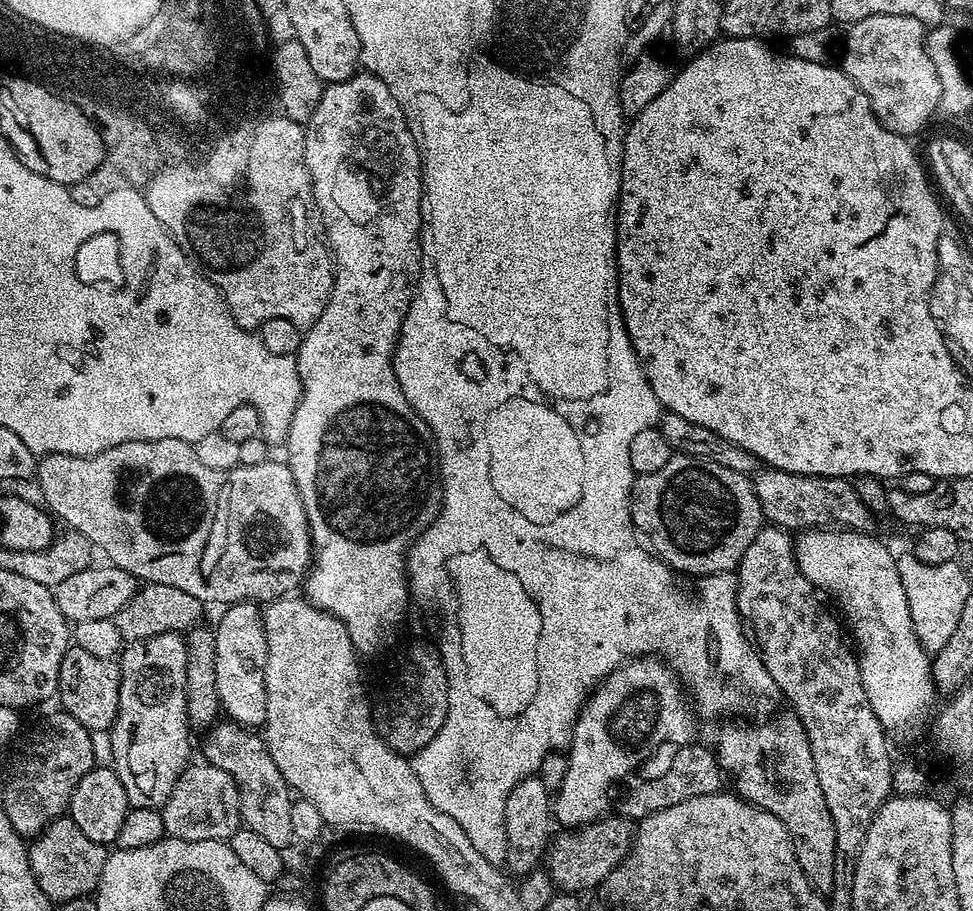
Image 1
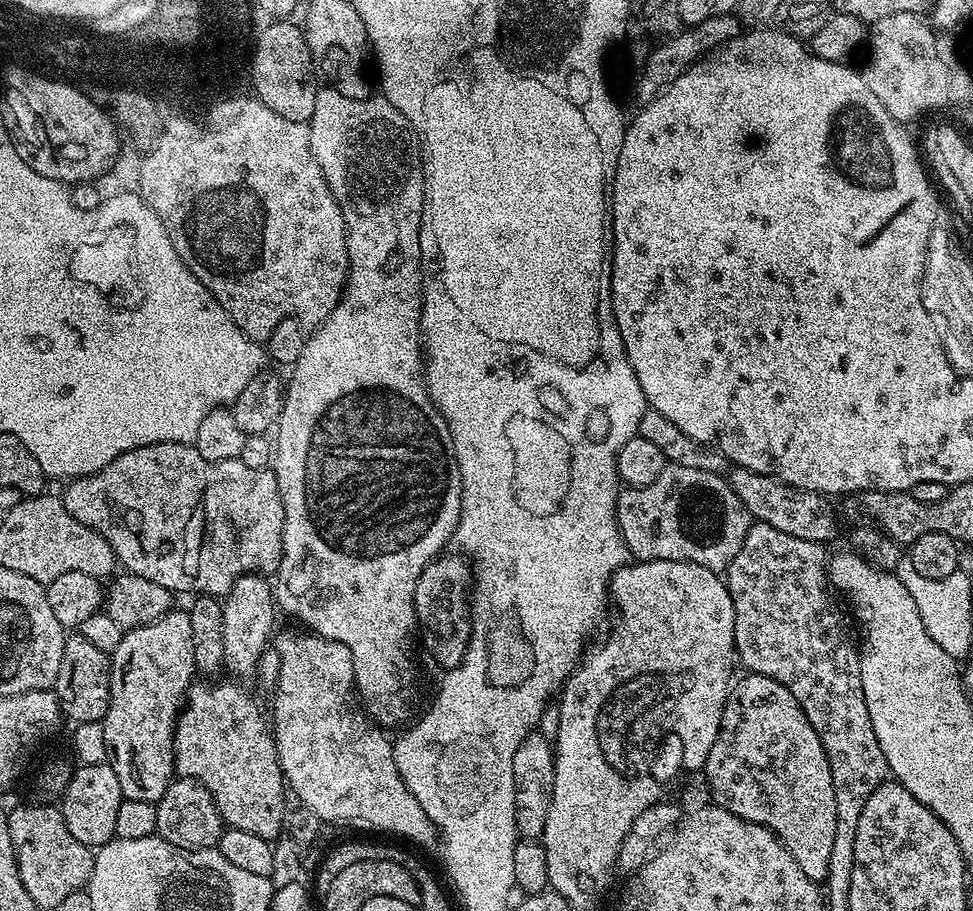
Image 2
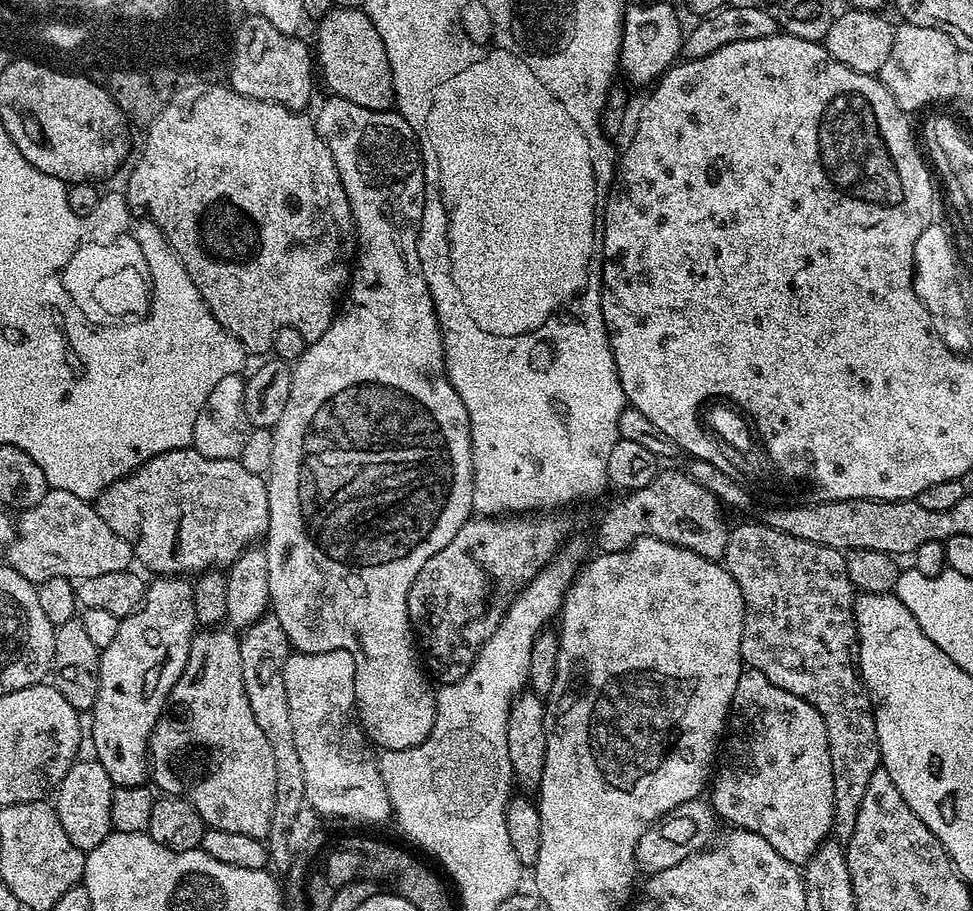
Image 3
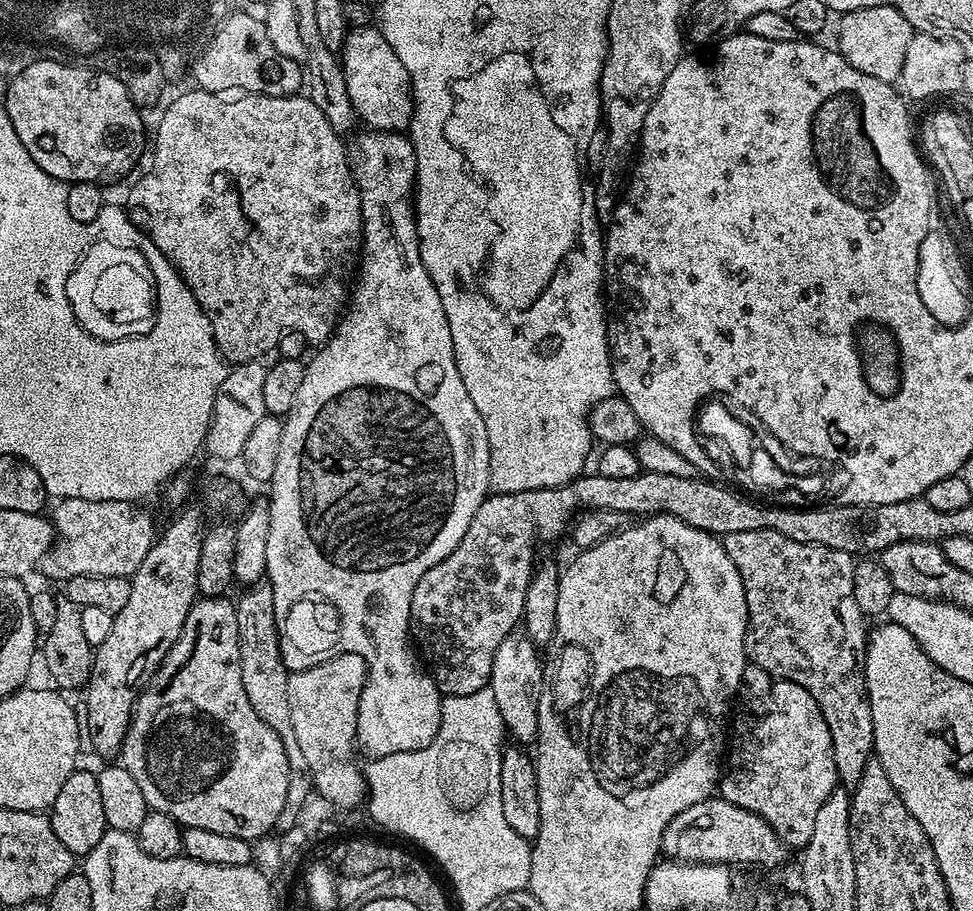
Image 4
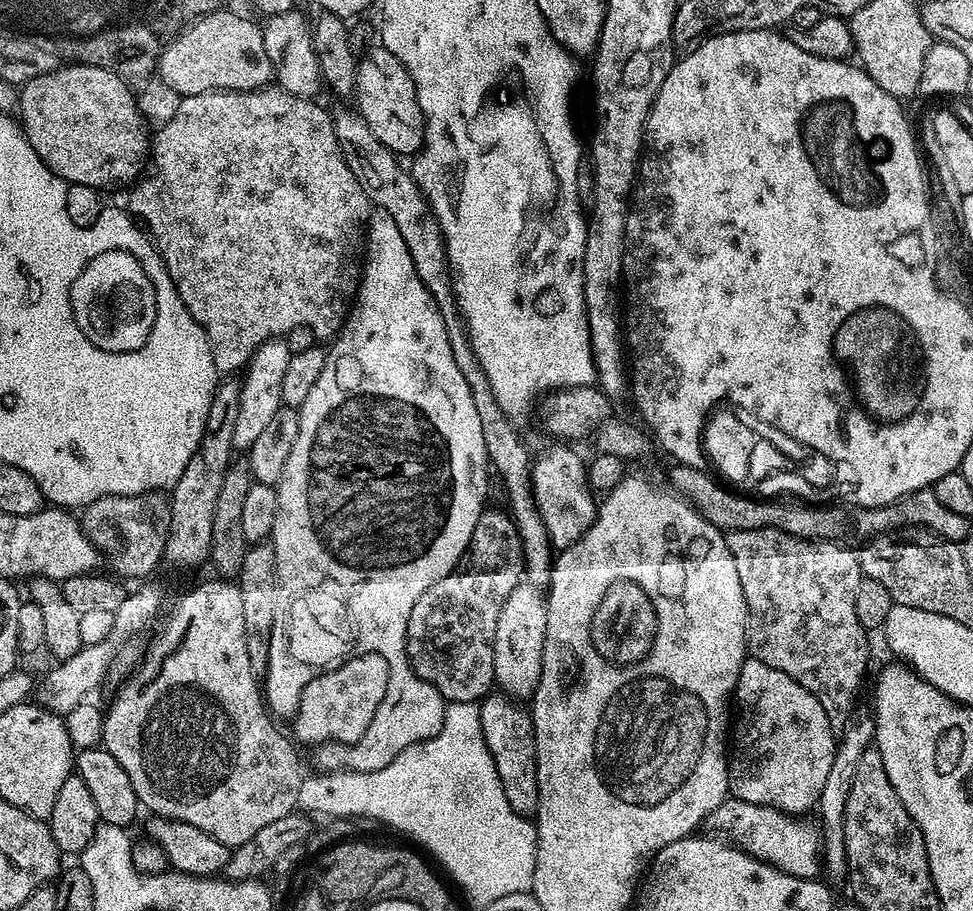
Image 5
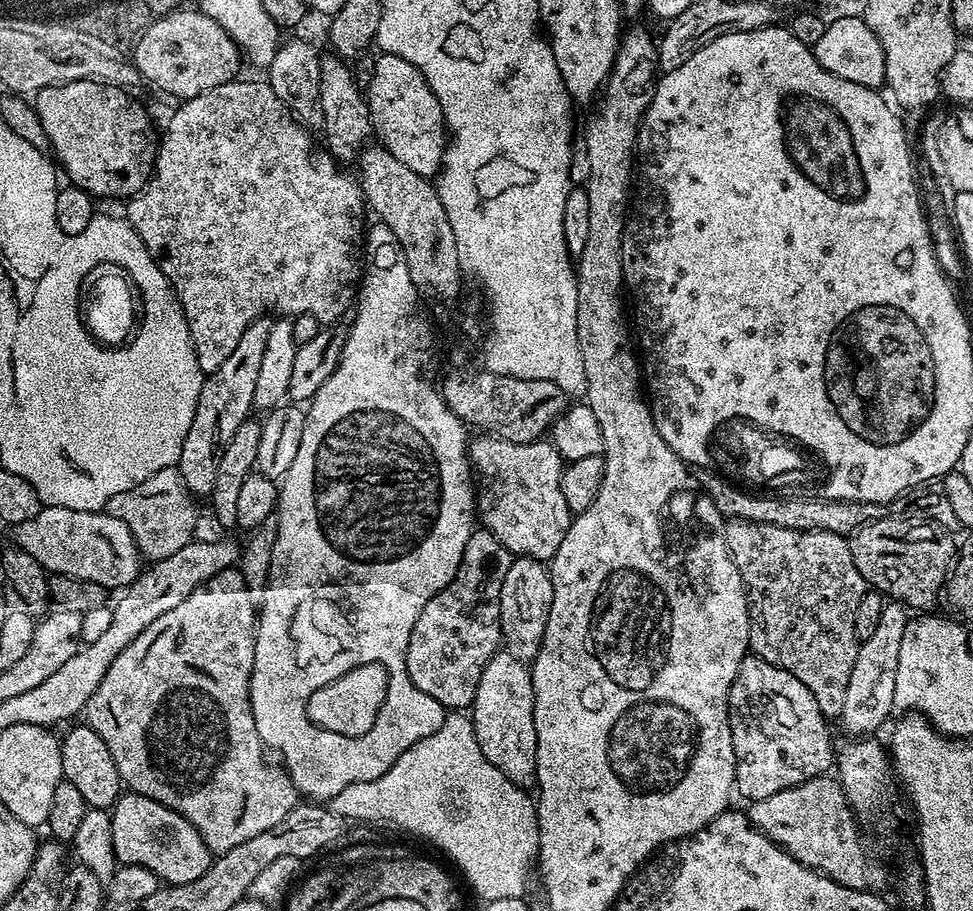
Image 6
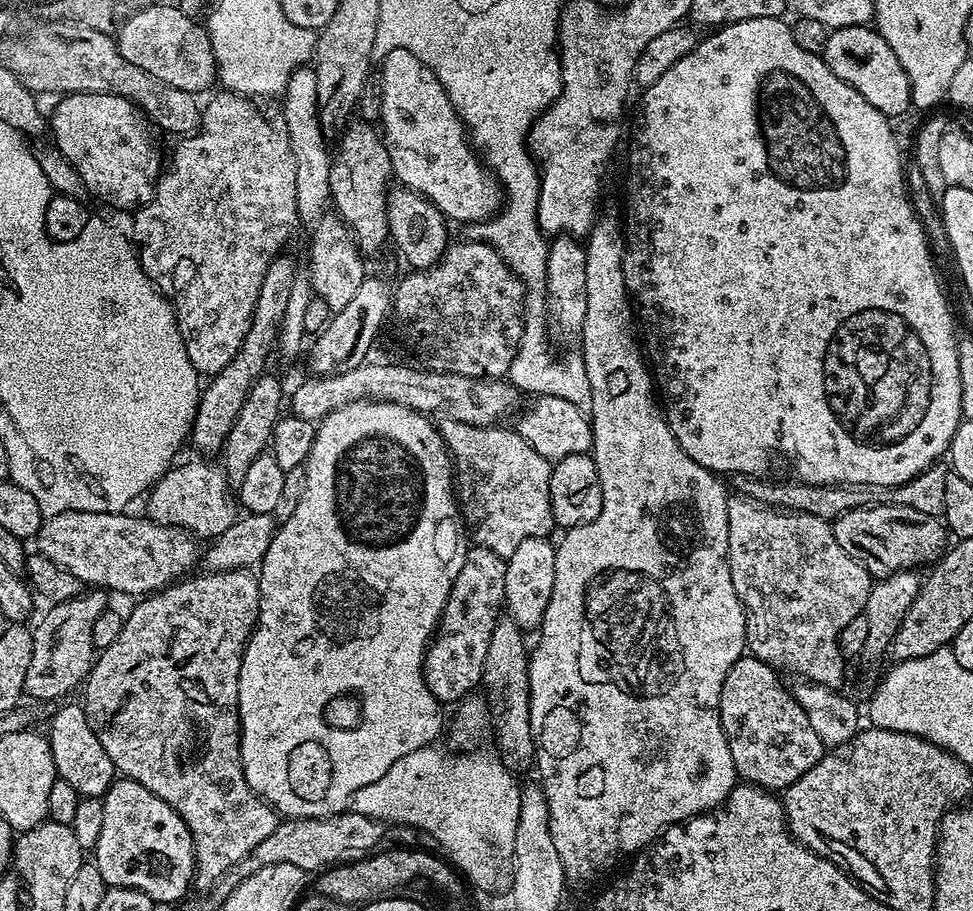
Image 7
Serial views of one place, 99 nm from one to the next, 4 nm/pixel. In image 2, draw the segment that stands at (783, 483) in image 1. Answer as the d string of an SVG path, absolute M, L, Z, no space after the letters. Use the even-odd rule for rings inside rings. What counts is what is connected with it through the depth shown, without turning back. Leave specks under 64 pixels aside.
M733 467L726 476L728 485L742 498L742 506L752 515L753 521L774 526L782 534L794 534L794 538L806 538L815 544L824 544L836 536L836 516L832 513L833 501L819 492L798 490L789 484L783 484L766 474L754 470Z

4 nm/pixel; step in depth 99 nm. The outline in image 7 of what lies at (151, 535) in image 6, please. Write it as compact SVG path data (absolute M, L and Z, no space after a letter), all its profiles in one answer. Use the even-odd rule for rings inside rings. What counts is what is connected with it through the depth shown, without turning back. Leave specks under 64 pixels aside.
M196 459L200 460L192 460L189 464L177 463L152 485L146 496L146 516L168 528L182 528L196 538L215 538L226 534L226 530L234 526L238 518L238 500L219 463L207 464L204 461L207 459Z

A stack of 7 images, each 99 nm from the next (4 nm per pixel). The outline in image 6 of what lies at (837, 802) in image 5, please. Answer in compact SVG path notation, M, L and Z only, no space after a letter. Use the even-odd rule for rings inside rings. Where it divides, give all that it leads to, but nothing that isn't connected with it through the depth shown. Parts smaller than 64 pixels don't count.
M899 602L885 603L882 618L870 638L860 645L858 658L854 660L854 671L846 685L846 698L842 702L839 723L844 723L847 735L852 738L868 738L879 730L880 724L888 720L888 715L896 708L896 679L898 678L898 650L902 650L902 634L908 624L910 612Z

